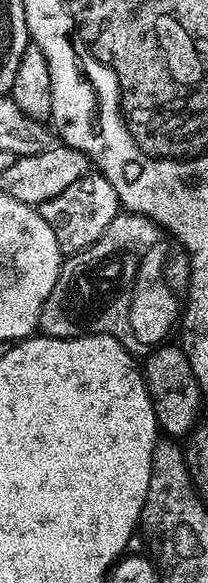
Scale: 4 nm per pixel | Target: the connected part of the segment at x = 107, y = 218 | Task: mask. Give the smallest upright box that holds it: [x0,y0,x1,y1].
[39,173,119,253]

